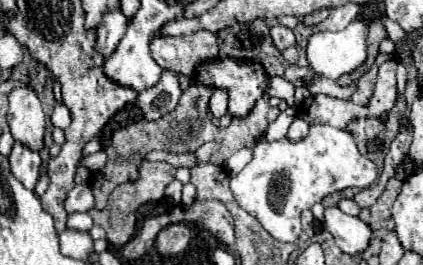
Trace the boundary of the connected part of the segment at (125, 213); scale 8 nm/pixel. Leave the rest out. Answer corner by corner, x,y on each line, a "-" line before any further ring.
144,161
140,165
140,177
138,181
130,181
128,185
120,185
112,191
110,199
108,199
108,207
102,209
102,211
96,211
92,209
90,211
90,217
94,219
94,225
100,225
106,235
108,235
108,241
114,245
114,247
122,247
126,245
134,233
136,233
136,227
138,227
138,219
136,219
136,211
140,205
144,205
146,201
158,201
164,197
164,189
170,181
174,181
174,173
176,169
168,163
156,163
156,161

